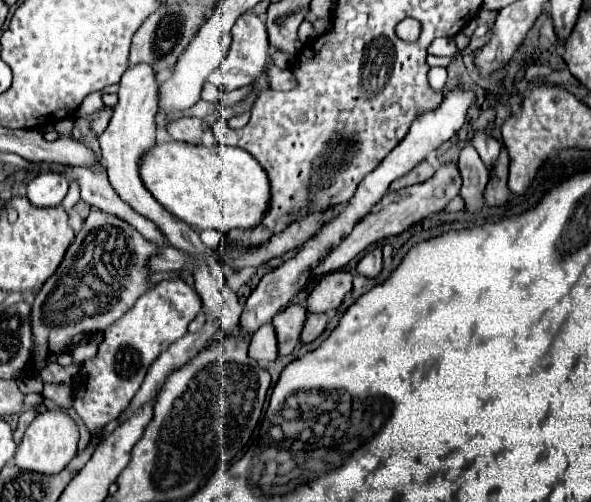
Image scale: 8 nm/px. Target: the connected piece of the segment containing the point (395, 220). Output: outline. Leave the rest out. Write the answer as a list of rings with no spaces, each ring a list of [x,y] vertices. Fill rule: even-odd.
[[[454,161],[442,165],[432,179],[420,183],[420,185],[414,185],[414,187],[406,187],[406,189],[400,189],[400,191],[394,191],[394,193],[388,193],[378,205],[374,205],[374,213],[370,213],[370,217],[366,217],[366,221],[360,221],[352,233],[348,237],[342,239],[340,245],[336,245],[328,257],[322,259],[322,263],[314,269],[312,277],[320,277],[320,275],[326,275],[326,273],[332,273],[332,271],[338,271],[342,267],[348,265],[350,259],[354,259],[356,255],[360,255],[364,249],[388,239],[388,237],[394,237],[402,231],[406,231],[410,225],[418,223],[420,219],[432,215],[432,213],[438,213],[442,211],[458,193],[460,193],[460,187],[462,187],[462,177],[460,177],[460,171],[458,171],[458,165]]]

